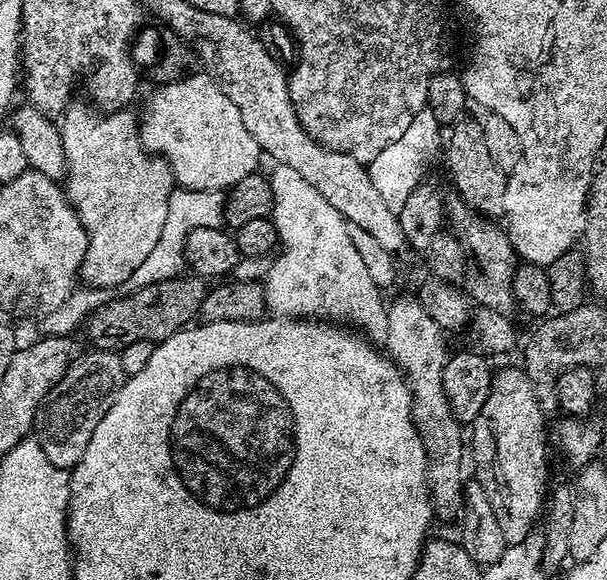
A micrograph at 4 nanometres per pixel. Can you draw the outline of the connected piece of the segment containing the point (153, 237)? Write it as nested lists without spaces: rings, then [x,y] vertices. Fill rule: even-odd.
[[[74,99],[60,117],[63,153],[66,156],[64,192],[88,235],[81,280],[86,280],[85,284],[89,287],[110,291],[114,289],[113,285],[126,285],[140,263],[151,254],[152,247],[159,242],[160,231],[169,212],[169,197],[176,189],[176,182],[169,163],[162,157],[147,153],[142,145],[138,138],[139,118],[135,114],[133,117],[130,111],[103,112],[94,117],[95,110],[90,109],[86,109],[84,102]]]

